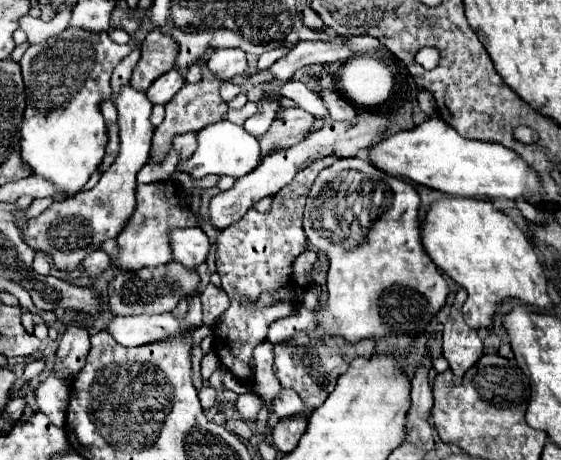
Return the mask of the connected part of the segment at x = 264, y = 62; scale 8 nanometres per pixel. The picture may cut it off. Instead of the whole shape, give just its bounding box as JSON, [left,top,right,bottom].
[256,45,290,69]

